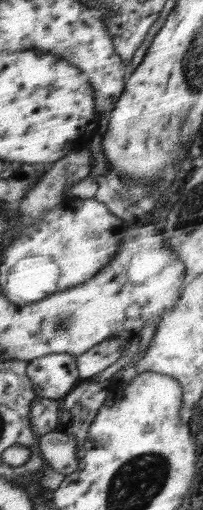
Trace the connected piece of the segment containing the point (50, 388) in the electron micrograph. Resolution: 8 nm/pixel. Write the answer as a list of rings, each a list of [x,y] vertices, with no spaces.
[[[52,353],[32,361],[28,374],[38,397],[63,401],[81,384],[77,355]]]

